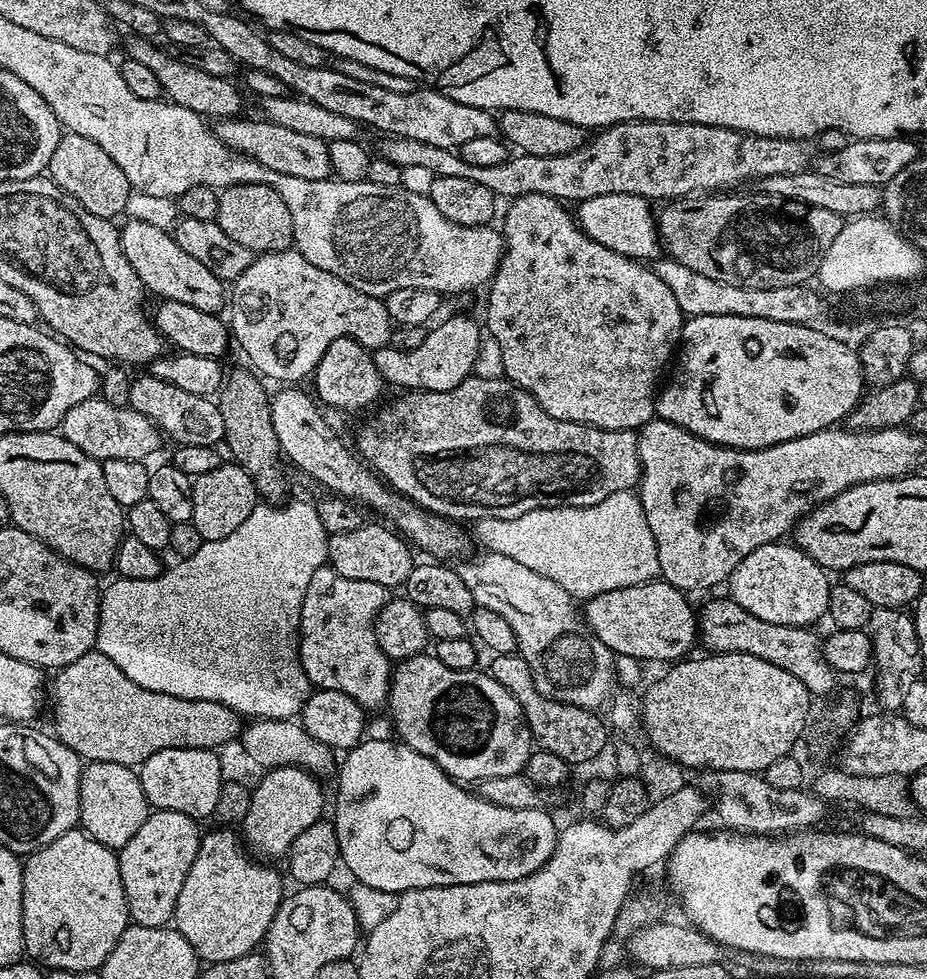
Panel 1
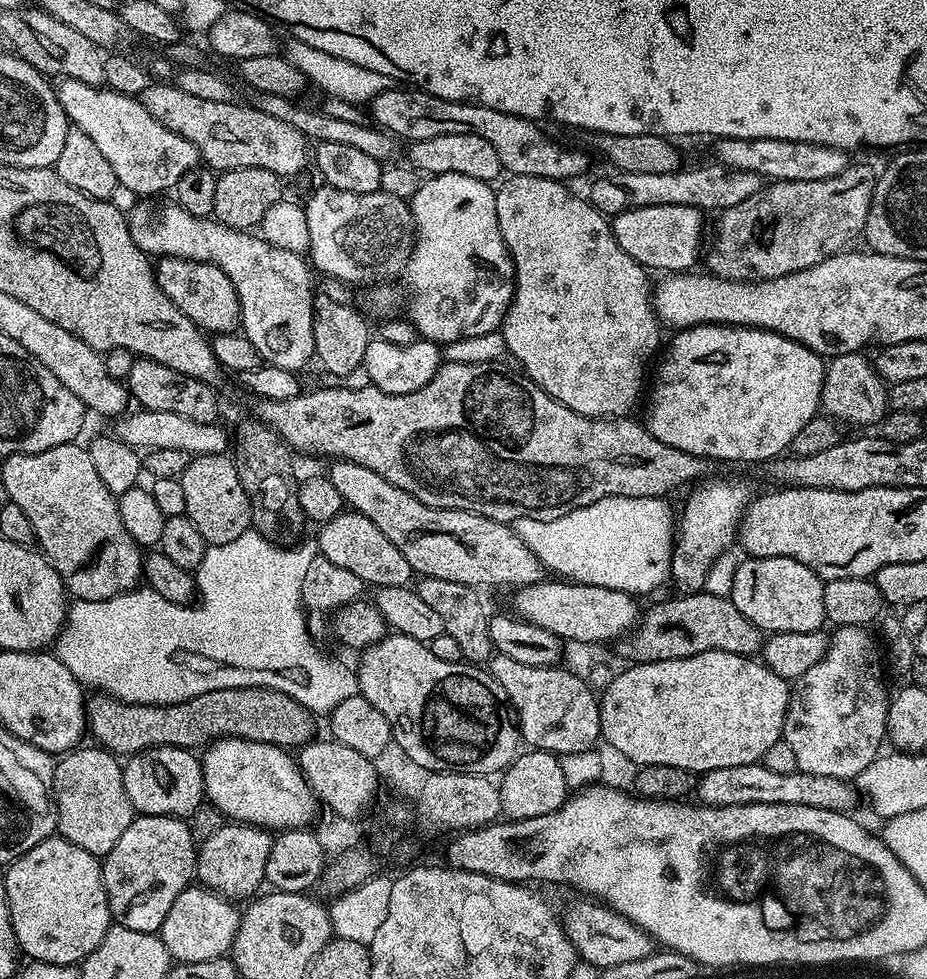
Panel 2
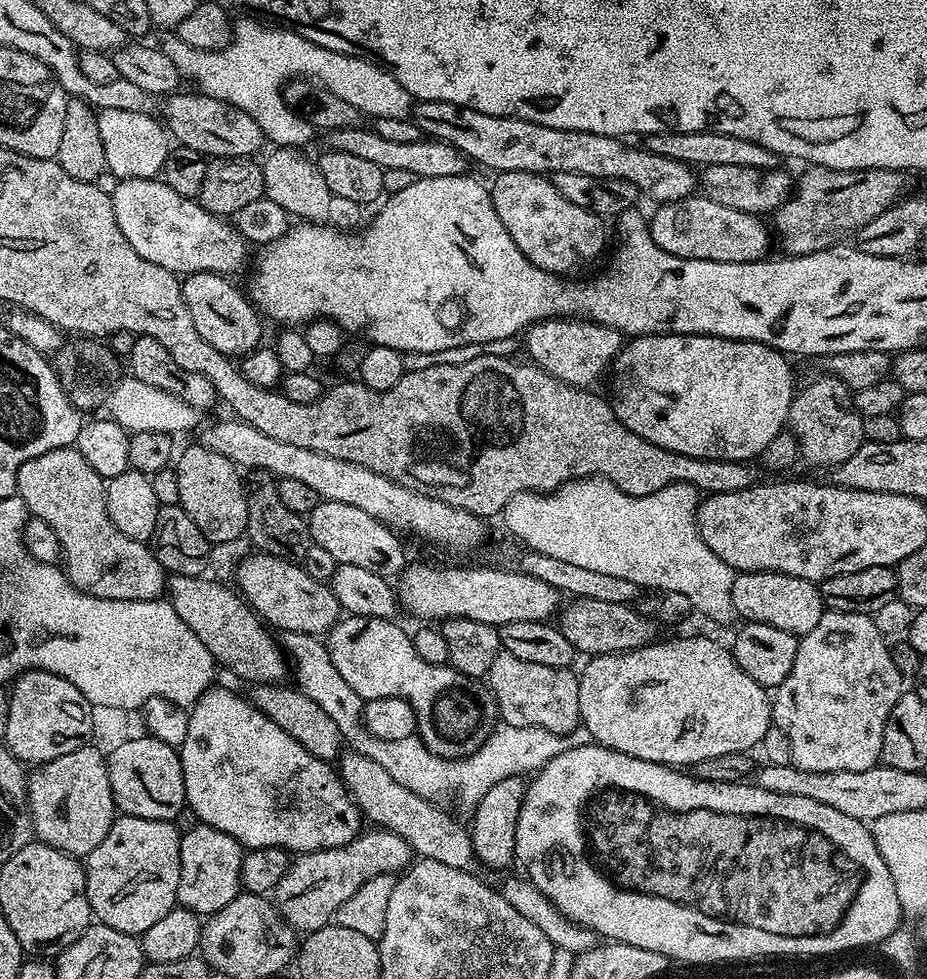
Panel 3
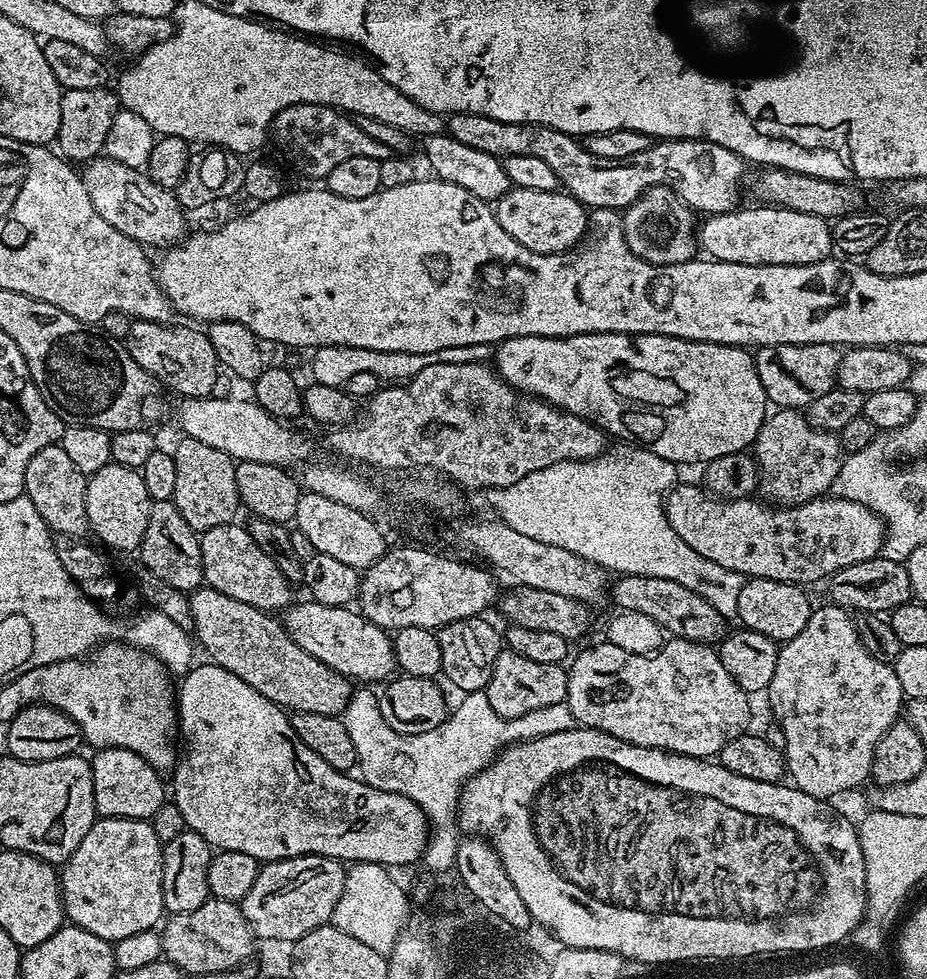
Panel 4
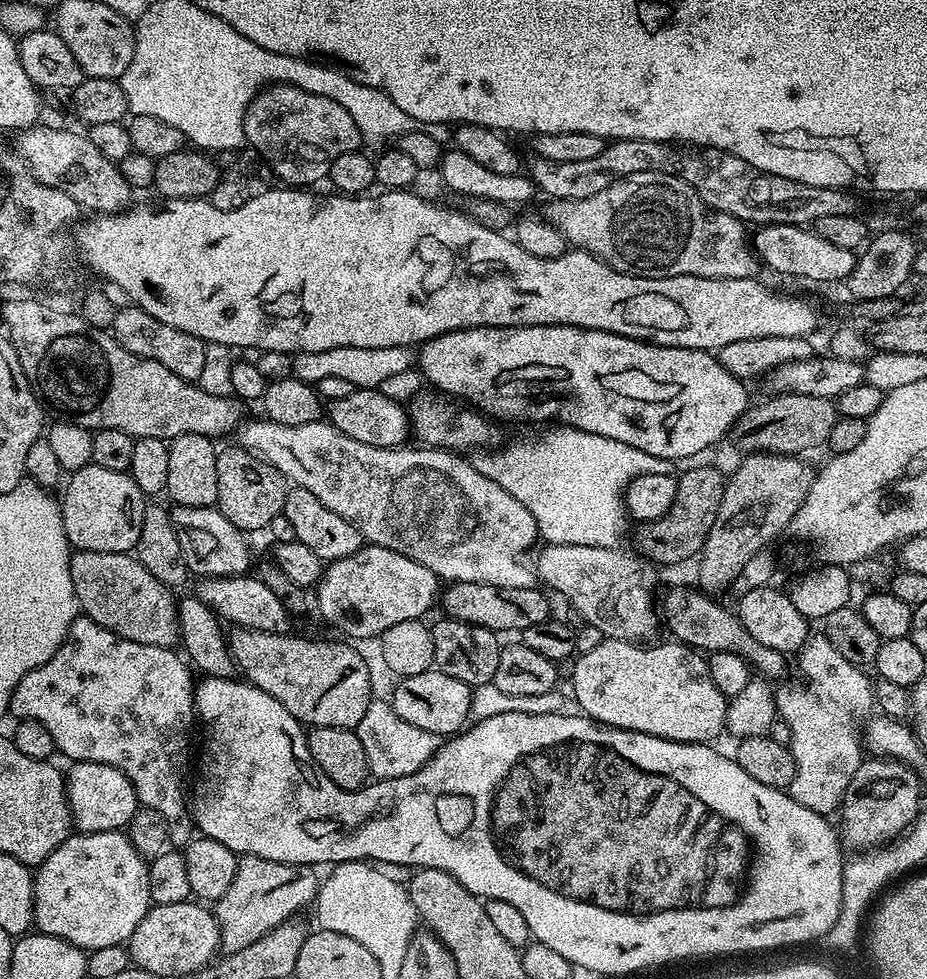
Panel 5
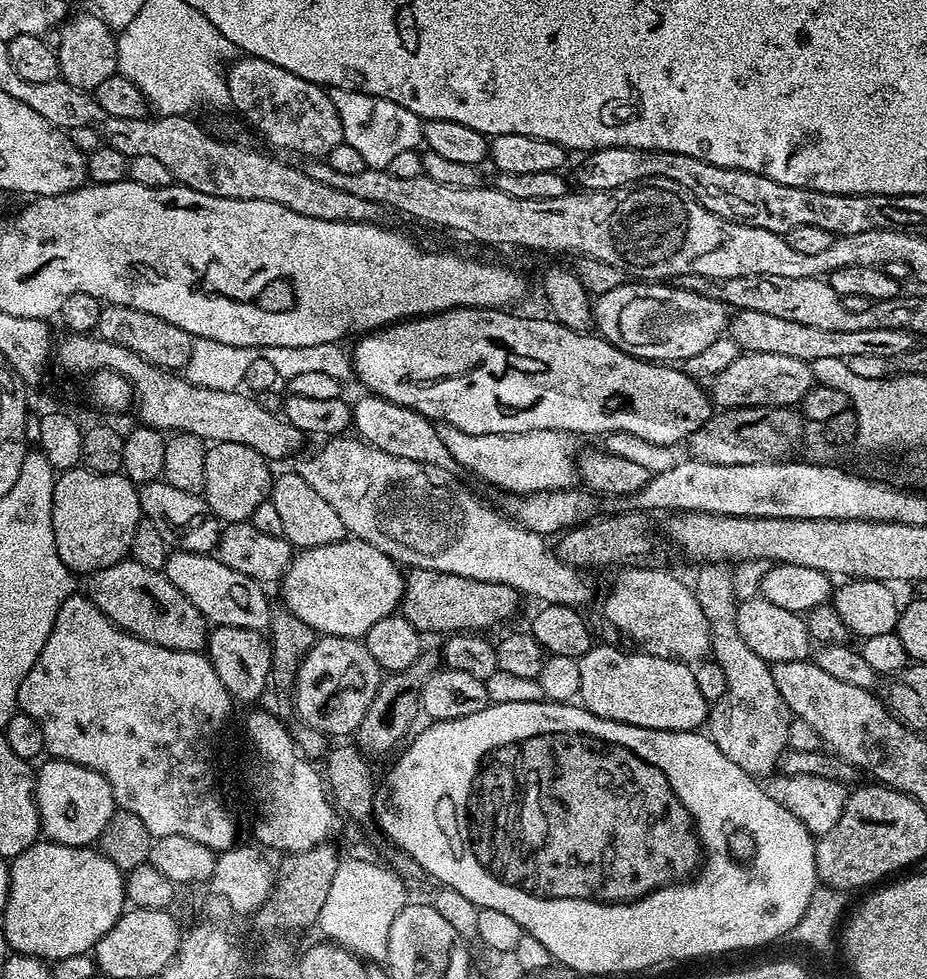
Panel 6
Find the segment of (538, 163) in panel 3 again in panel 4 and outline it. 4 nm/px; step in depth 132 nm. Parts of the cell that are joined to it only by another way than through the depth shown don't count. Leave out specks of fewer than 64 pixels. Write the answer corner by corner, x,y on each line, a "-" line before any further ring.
454,112
447,117
446,120
447,135
454,137
458,142
463,142
466,146
474,146
474,150
483,150
485,154
491,156
499,156
501,158
506,156
514,156
516,154
534,154
534,158
542,158
542,162
546,162
546,166
550,166
550,170
554,170
554,174
558,174
561,185
573,196
573,198
585,208
591,210
594,208
615,208
623,210
630,207
636,200
643,196
646,190
650,190
654,186
662,186
672,188
674,194
678,194
678,198
682,198
682,202
686,202
692,207
693,212
697,214
715,214
717,212
735,212
737,208
741,207
742,200
740,200
740,183
744,180
744,168
746,169
746,162
738,154
734,154
734,150
726,150
726,146
718,146
709,140
660,140
653,142
649,148
642,150
642,154
634,154
634,158
630,161
611,160
610,158
598,158
598,154
590,154
590,150
585,148
583,143
577,137
567,136
565,132
554,130
550,126
538,126
537,124
515,124
514,122
498,122
494,118
486,118
482,114
470,114
469,112

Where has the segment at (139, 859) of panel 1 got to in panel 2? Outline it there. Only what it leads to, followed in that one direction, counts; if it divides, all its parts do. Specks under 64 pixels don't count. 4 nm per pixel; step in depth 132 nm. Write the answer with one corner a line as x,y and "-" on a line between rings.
140,814
133,818
130,826
126,826
122,838
114,842
114,850
110,850
102,860
106,898
110,902
113,921
130,930
159,933
162,922
166,922
166,914
170,914
170,906
174,906
178,899
178,894
182,894
182,890
193,883
197,851
198,844
192,838
191,827
181,817

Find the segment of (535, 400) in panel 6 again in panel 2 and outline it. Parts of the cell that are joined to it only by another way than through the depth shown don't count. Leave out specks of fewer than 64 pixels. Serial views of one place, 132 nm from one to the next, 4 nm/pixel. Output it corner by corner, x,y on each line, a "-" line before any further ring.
695,324
692,328
682,328
675,333
672,341
667,341
663,349
664,361
657,363
656,377
651,377
652,393
648,396
648,420
646,427
658,442
666,442
666,446
674,446
674,450
682,450
686,454
704,456
710,462
716,460
761,460
767,462
776,459
777,456
787,453
794,442
794,434
806,426
821,411
820,399
822,398
822,386
824,385
825,357
820,356
814,350
794,342
777,332
765,332
762,328
742,328
727,324

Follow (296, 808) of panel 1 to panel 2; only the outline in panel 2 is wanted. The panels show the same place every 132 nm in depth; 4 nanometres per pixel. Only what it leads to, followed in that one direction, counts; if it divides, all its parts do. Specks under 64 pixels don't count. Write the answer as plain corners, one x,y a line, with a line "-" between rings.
225,822
218,830
214,830
214,834
210,834
210,838
199,841
195,879
203,887
211,888
233,902
255,897
261,891
260,884
265,883
266,858
270,858
273,839
273,833
267,828

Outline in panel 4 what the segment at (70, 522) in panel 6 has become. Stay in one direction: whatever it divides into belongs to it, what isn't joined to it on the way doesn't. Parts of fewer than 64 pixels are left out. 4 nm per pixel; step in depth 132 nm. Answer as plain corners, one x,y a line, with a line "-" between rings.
111,463
87,477
87,482
84,497
91,535
96,535
108,548
135,553
142,542
142,534
146,534
146,518
153,502
146,494
146,482
139,471

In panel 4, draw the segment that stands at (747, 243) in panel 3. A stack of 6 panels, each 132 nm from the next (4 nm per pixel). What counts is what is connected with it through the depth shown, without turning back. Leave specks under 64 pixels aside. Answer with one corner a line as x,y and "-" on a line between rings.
741,206
735,212
717,212
699,227
698,242
705,257
745,264
789,268
822,262
833,255
832,230
829,221
814,214
773,206

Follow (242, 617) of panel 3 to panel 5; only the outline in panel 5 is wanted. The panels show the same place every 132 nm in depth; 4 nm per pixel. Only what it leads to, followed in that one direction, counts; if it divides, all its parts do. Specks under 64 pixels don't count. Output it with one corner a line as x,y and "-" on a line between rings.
233,627
227,633
228,648
232,659
236,661
239,675
258,690
270,694
301,725
317,728
318,726
338,726
339,728
356,729
362,722
362,714
374,699
372,692
372,672
364,661
364,656
351,643
339,644
336,640
307,640
304,636
292,636
288,632
263,632
253,628

